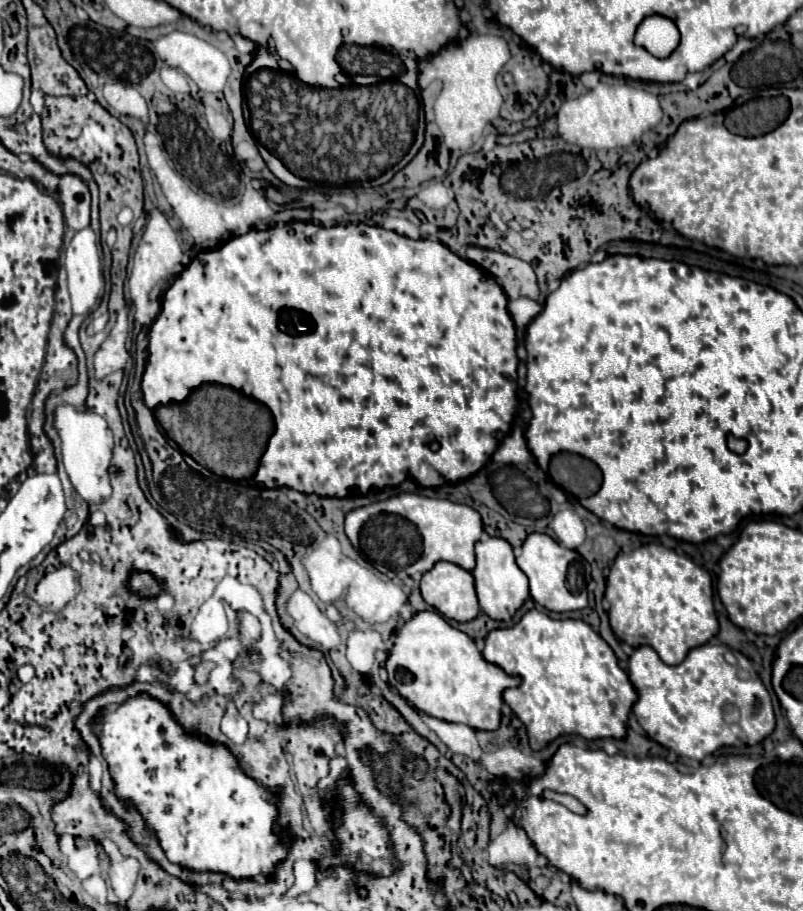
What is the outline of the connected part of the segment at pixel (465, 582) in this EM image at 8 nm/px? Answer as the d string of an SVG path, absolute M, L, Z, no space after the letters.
M437 562L421 578L423 600L449 620L469 622L479 614L471 572L451 562Z

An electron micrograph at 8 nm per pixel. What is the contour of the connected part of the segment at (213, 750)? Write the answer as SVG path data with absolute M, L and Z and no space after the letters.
M149 696L131 698L115 712L103 712L99 724L103 728L99 736L103 756L109 762L117 796L135 804L147 826L157 834L171 862L191 870L225 872L237 880L273 874L275 864L285 856L283 844L271 834L271 826L277 818L277 808L271 800L273 790L265 790L255 780L247 778L225 746L207 744L197 736L185 736L167 708Z

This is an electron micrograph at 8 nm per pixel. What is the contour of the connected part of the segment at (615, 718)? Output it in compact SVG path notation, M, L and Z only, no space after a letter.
M529 610L515 626L495 628L487 634L483 658L503 668L509 676L521 678L517 688L507 688L503 692L503 700L527 726L533 750L541 750L547 742L561 734L579 734L587 740L625 736L627 718L637 698L635 688L627 674L617 666L617 658L607 642L583 620L553 620L539 610Z

